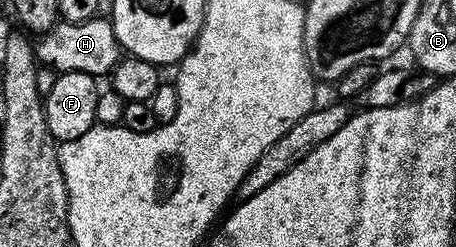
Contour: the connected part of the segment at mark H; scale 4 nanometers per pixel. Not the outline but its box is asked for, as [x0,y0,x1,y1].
[36,18,124,78]

